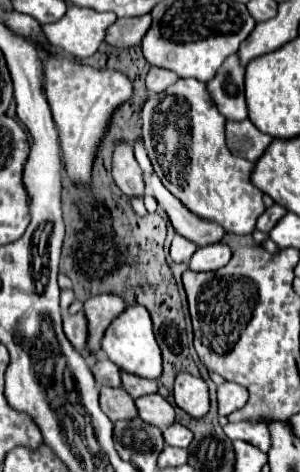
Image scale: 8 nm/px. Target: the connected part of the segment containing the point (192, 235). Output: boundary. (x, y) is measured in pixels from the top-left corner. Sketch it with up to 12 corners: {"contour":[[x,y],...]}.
{"contour":[[143,173],[145,191],[165,209],[171,227],[197,247],[223,241],[221,225],[195,217]]}

